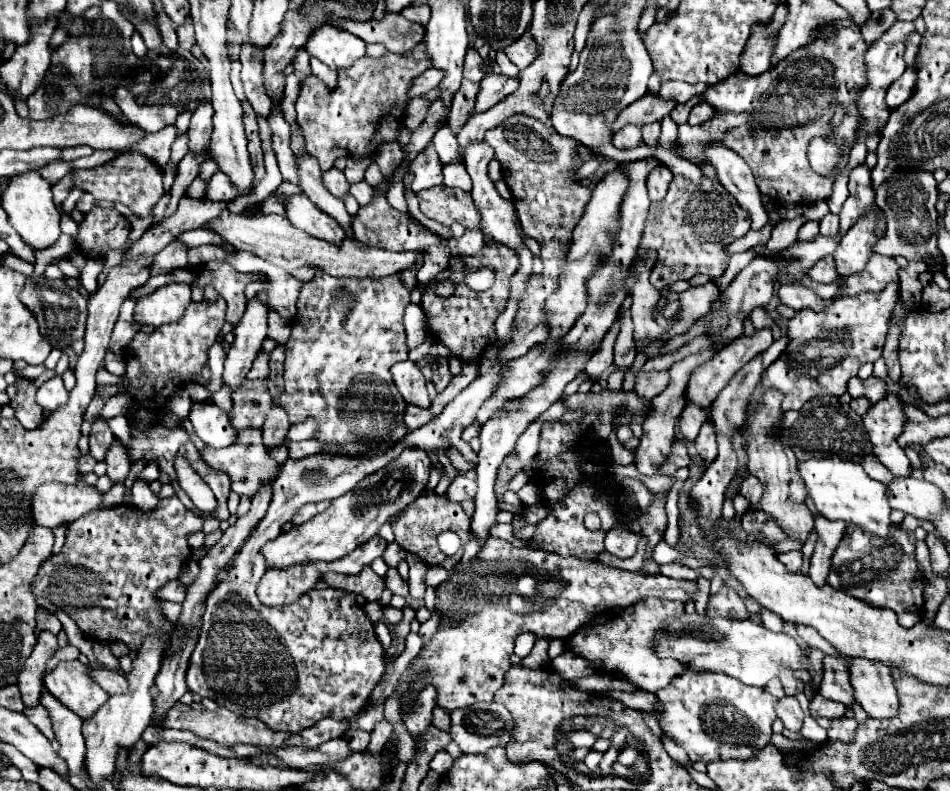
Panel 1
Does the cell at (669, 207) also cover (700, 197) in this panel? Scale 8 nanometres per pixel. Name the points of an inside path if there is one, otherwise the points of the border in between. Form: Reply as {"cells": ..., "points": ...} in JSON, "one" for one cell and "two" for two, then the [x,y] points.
{"cells":"one","points":[[671,207],[684,198]]}

